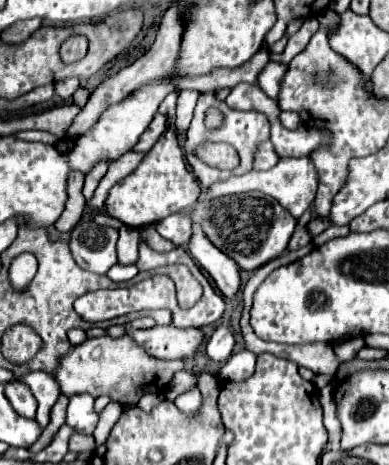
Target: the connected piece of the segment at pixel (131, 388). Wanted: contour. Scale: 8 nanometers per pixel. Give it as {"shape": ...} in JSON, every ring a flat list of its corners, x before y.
{"shape":[[124,334,120,338,100,336,82,342,80,346,72,348,68,356,60,360,60,368,54,376,60,382,64,396,90,394,92,398,98,398,106,394,112,402,120,402,124,408,128,408,136,406,146,390,162,392,164,386,168,386,174,374,180,370,184,370,184,360,154,358,128,334]]}

